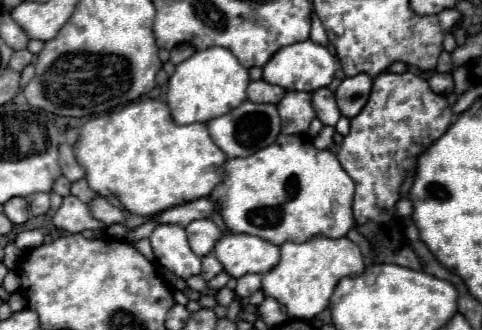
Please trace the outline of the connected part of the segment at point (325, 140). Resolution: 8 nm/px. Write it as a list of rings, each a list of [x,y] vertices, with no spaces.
[[[324,126],[324,128],[320,130],[320,134],[312,138],[312,144],[314,144],[316,148],[324,150],[324,148],[328,148],[328,146],[332,144],[332,134],[334,134],[334,128],[332,128],[332,126]]]

